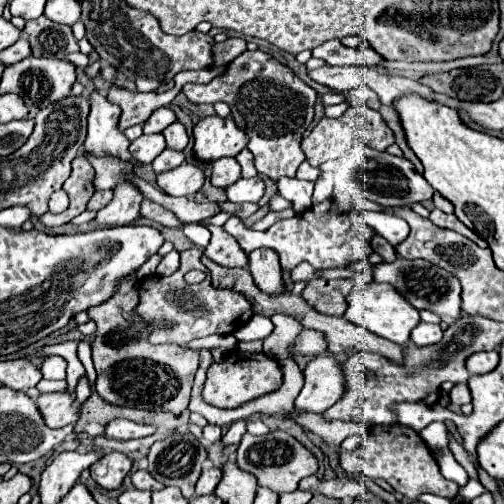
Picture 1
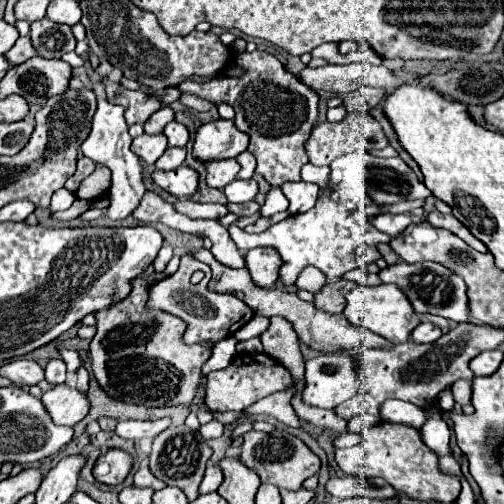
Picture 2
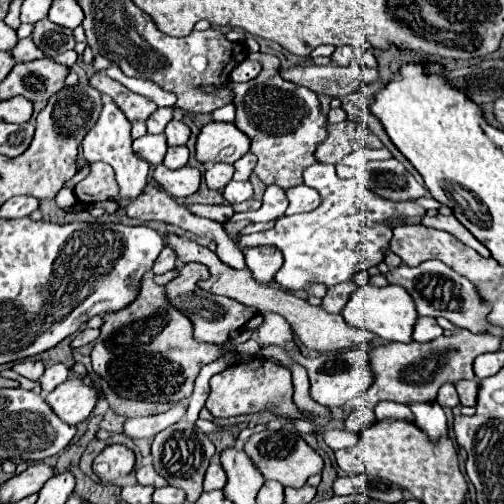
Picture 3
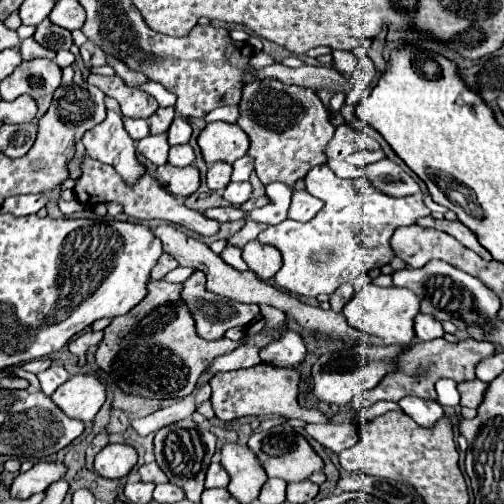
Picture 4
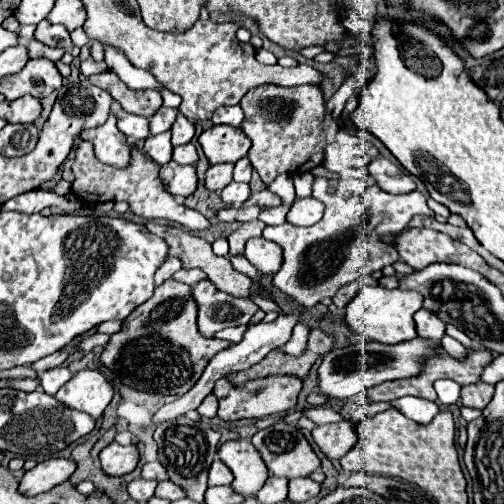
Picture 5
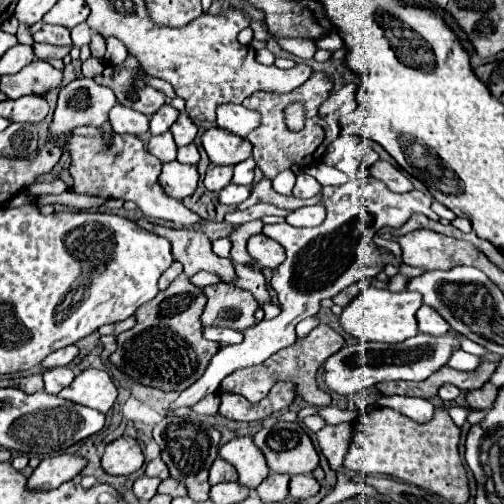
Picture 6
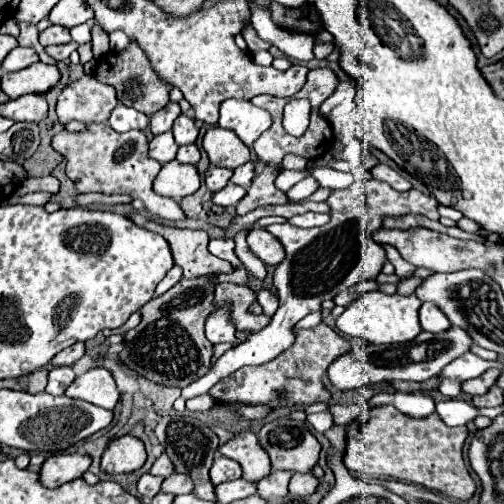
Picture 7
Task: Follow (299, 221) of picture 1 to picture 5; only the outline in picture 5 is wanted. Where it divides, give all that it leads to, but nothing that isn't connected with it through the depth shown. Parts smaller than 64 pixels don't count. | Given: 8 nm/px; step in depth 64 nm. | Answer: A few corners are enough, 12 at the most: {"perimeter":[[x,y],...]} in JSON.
{"perimeter":[[316,178],[308,228],[266,226],[284,248],[272,284],[312,308],[398,260],[380,242],[434,216],[418,190]]}

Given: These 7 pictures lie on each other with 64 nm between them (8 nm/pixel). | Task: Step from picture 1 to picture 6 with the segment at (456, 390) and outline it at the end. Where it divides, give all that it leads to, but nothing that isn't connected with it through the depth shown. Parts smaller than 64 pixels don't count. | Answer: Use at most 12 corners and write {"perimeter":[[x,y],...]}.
{"perimeter":[[488,382],[478,392],[468,392],[472,408],[492,408],[498,388]]}

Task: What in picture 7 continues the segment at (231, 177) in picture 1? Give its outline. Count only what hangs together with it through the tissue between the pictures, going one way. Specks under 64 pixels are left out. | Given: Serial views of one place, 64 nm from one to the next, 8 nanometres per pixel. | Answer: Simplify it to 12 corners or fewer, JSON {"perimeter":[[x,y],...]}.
{"perimeter":[[210,166],[206,186],[218,192],[228,184],[232,170]]}

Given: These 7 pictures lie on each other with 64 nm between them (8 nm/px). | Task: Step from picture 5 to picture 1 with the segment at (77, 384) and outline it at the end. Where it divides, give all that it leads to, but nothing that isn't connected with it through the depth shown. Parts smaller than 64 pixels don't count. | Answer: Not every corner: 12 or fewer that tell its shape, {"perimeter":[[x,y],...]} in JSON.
{"perimeter":[[68,390],[40,394],[50,428],[76,424],[80,408]]}

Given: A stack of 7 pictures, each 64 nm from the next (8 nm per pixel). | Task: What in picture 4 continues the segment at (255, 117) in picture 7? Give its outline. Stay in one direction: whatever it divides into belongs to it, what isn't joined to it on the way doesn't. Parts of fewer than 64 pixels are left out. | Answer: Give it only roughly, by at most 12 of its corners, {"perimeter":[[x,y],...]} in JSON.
{"perimeter":[[220,106],[206,116],[206,122],[236,124],[238,106]]}

